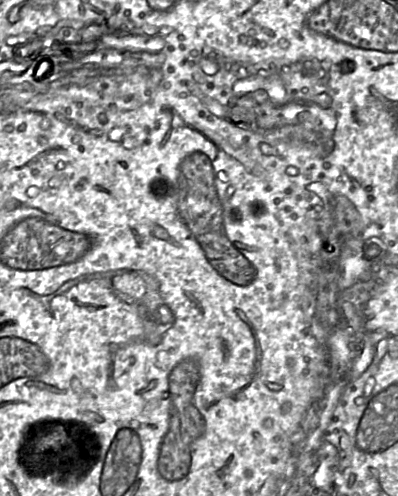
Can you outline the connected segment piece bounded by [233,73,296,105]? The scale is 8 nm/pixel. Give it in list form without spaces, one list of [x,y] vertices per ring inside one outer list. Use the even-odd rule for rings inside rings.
[[[255,74],[247,80],[238,80],[233,86],[235,94],[245,94],[256,90],[265,90],[271,101],[276,105],[295,102],[291,99],[282,79],[277,74]]]

